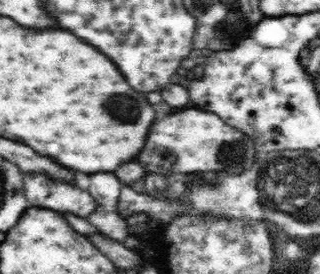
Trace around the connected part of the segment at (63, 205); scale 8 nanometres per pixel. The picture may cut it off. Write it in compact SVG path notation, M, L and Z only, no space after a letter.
M24 176L24 193L30 206L44 207L59 213L69 212L81 218L94 212L96 203L81 188L49 180L45 176Z

